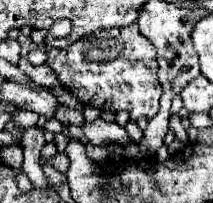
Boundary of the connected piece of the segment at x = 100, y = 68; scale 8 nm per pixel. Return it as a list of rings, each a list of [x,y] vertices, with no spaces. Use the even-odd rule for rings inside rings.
[[[136,23],[128,27],[114,27],[102,31],[98,37],[84,37],[68,49],[48,47],[48,65],[56,71],[62,85],[80,99],[84,105],[98,107],[100,111],[128,111],[130,119],[154,117],[158,113],[158,99],[162,87],[158,83],[158,63],[152,43],[140,35]]]

